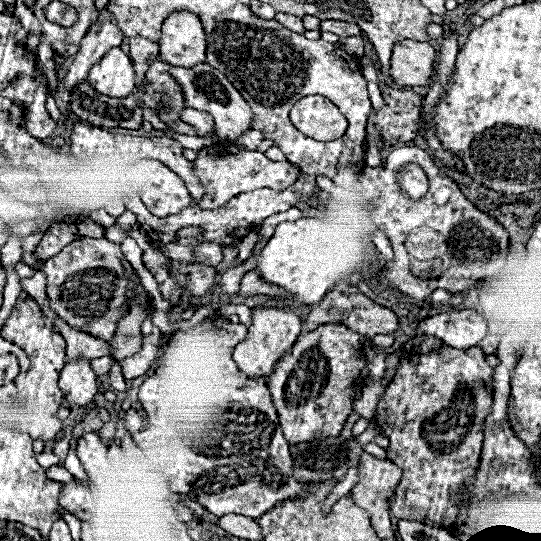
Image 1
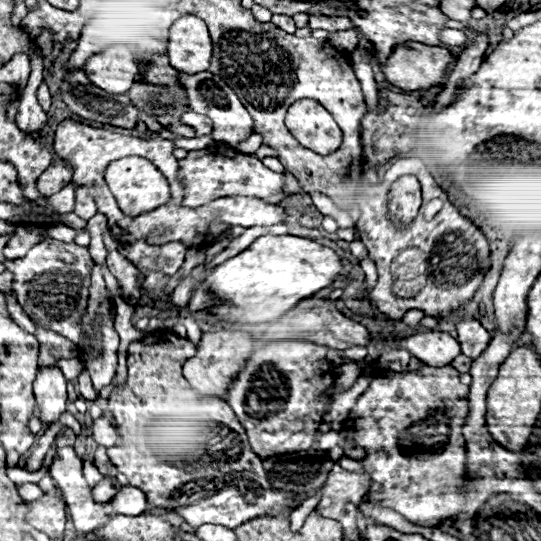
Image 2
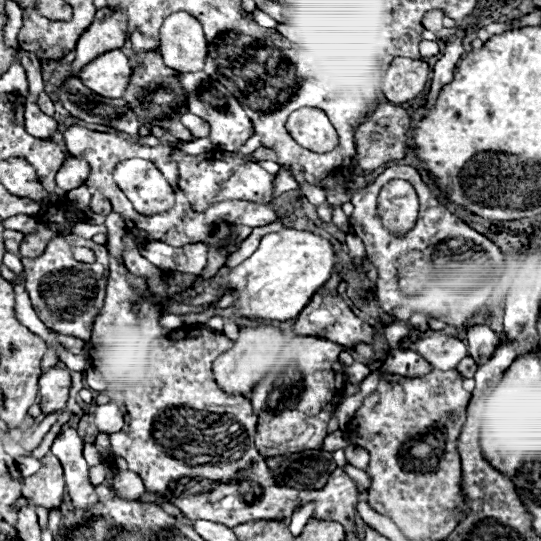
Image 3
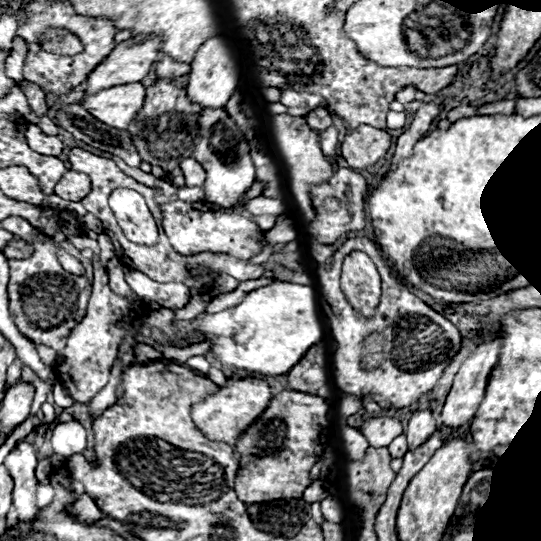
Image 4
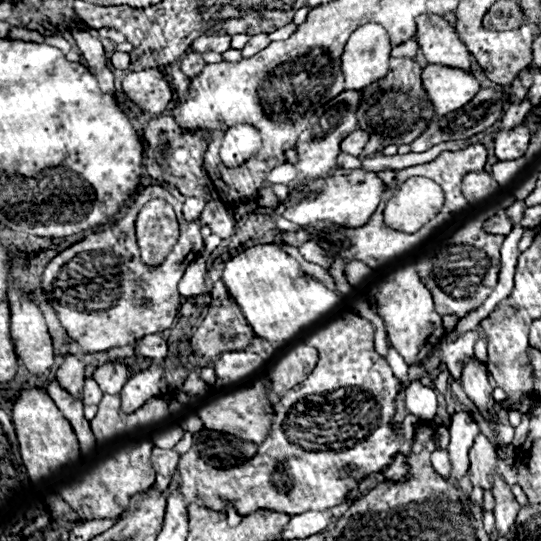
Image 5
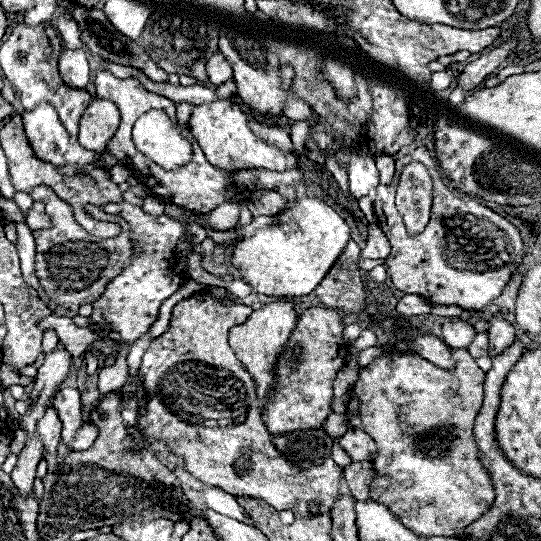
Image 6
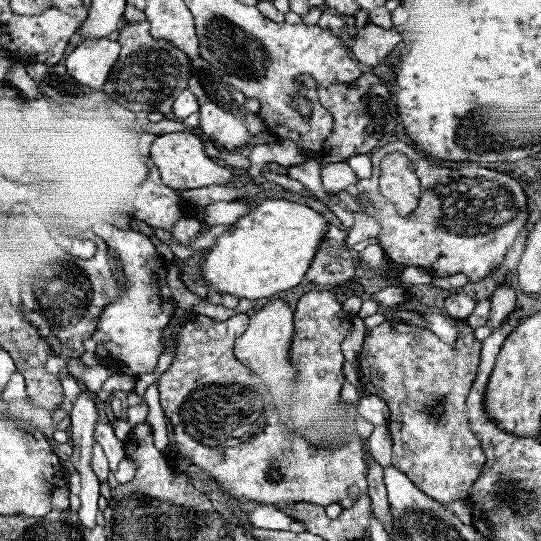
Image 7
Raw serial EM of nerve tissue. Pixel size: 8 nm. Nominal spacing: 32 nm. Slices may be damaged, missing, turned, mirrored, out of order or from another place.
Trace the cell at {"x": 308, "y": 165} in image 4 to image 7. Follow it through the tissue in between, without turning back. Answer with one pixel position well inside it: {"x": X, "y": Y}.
{"x": 263, "y": 60}

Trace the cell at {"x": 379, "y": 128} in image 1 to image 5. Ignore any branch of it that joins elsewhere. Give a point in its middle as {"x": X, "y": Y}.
{"x": 174, "y": 156}

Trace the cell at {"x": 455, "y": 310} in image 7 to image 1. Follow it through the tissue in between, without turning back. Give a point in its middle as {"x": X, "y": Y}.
{"x": 462, "y": 329}

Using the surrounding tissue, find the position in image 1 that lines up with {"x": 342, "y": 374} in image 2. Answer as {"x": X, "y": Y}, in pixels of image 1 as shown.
{"x": 372, "y": 360}

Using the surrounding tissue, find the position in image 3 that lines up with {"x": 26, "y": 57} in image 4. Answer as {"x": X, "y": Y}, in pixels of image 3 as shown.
{"x": 20, "y": 23}

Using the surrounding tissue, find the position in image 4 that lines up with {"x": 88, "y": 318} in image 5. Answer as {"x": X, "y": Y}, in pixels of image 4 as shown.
{"x": 415, "y": 377}

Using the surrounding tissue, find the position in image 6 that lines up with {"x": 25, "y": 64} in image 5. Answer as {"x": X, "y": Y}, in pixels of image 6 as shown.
{"x": 540, "y": 92}

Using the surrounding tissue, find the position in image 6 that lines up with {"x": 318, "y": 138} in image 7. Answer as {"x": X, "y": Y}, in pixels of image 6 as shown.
{"x": 353, "y": 122}

